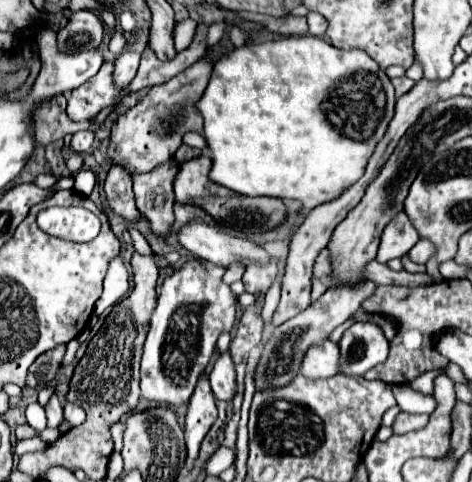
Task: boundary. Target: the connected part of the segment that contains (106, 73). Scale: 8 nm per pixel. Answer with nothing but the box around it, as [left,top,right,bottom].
[68,61,120,121]

